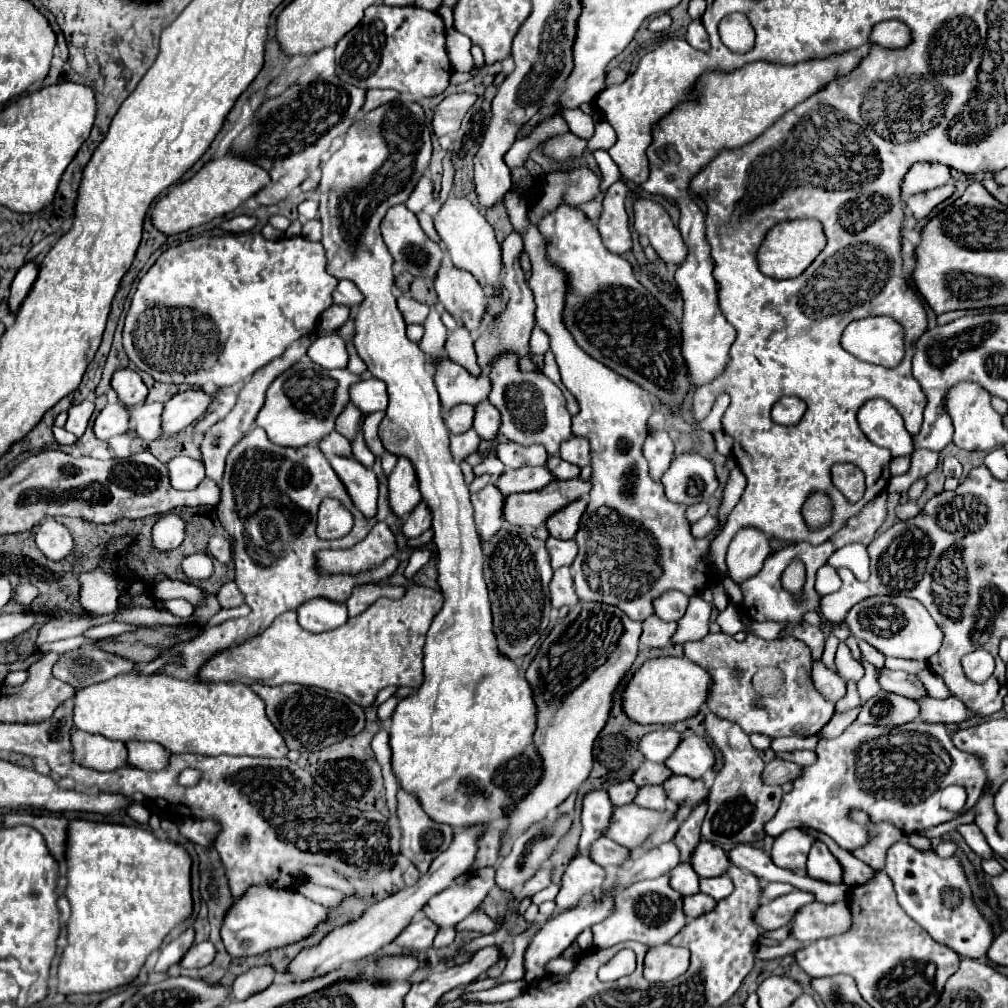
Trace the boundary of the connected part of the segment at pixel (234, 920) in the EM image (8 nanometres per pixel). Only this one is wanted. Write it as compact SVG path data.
M252 886L234 906L228 910L224 926L222 926L222 940L226 952L232 958L242 956L258 956L270 952L274 948L296 944L316 930L328 918L328 908L308 900L296 890L274 890L266 886Z

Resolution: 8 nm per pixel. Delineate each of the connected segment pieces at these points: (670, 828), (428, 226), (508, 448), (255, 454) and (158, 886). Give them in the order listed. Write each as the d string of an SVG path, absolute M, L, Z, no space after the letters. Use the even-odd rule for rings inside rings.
M636 804L614 808L610 818L610 828L606 836L628 850L642 852L650 846L658 846L670 842L680 828L680 820L674 816L674 810L646 810Z
M418 212L416 216L418 216L418 220L420 220L422 230L424 230L424 232L434 240L434 242L440 242L440 236L438 236L438 232L434 230L434 224L432 224L432 216L426 214L426 212Z
M502 442L496 446L496 456L504 462L508 470L522 466L546 466L548 452L542 446L518 446L514 442Z
M262 428L248 432L228 454L226 470L222 476L222 500L216 506L218 518L232 540L236 586L246 596L246 604L252 612L244 618L226 620L214 628L206 628L194 640L180 646L182 660L170 660L156 674L168 674L178 680L196 680L198 670L214 654L240 646L254 636L260 636L276 616L286 610L294 610L306 600L328 598L336 604L344 604L354 586L376 584L392 576L398 568L398 558L388 558L380 568L364 576L320 576L314 570L316 550L322 548L352 548L364 540L376 524L376 518L366 518L352 504L344 484L328 464L318 446L284 448L272 444ZM326 498L338 498L354 514L354 528L338 540L318 540L314 534L314 508Z
M72 820L66 844L68 888L66 898L72 906L68 920L68 946L58 968L58 992L96 994L130 984L146 958L160 948L164 936L192 914L192 858L182 844L160 840L147 827Z

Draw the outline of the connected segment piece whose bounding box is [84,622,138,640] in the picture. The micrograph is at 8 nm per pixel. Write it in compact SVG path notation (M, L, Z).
M110 622L110 624L104 624L104 626L90 628L84 636L94 638L94 640L102 640L102 638L114 638L114 636L120 636L120 634L124 634L124 632L132 632L132 630L136 630L136 628L138 628L138 626L126 624L126 622Z

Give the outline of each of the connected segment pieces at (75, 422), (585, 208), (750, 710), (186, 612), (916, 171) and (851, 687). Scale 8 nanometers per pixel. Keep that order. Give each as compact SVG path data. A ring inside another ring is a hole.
M84 400L82 404L72 406L68 410L68 422L66 422L64 428L68 432L72 432L76 438L80 438L84 434L86 426L88 426L88 420L90 420L92 412L94 412L94 402L92 400Z
M598 194L594 200L590 200L590 202L582 204L582 206L578 206L578 210L582 210L592 222L596 222L598 216L600 216L600 210L602 210L602 194Z
M718 632L706 634L698 642L686 642L684 656L712 676L714 688L710 688L708 710L718 718L740 724L746 734L766 732L770 738L816 736L834 714L834 704L824 700L812 684L810 650L796 638L762 640L748 634L744 642L736 642L732 636ZM766 666L778 668L784 674L782 690L772 696L760 696L752 688L752 676Z
M180 598L164 602L164 608L166 608L166 612L170 612L174 616L190 616L192 614L192 604L186 600L180 600Z
M918 162L914 164L902 184L902 196L914 196L920 192L928 192L932 188L938 188L942 184L950 182L950 168L942 164L928 164Z
M846 682L846 696L842 700L836 702L836 712L844 712L844 710L850 710L854 706L858 706L862 700L858 696L858 690L856 690L856 684L854 682Z

